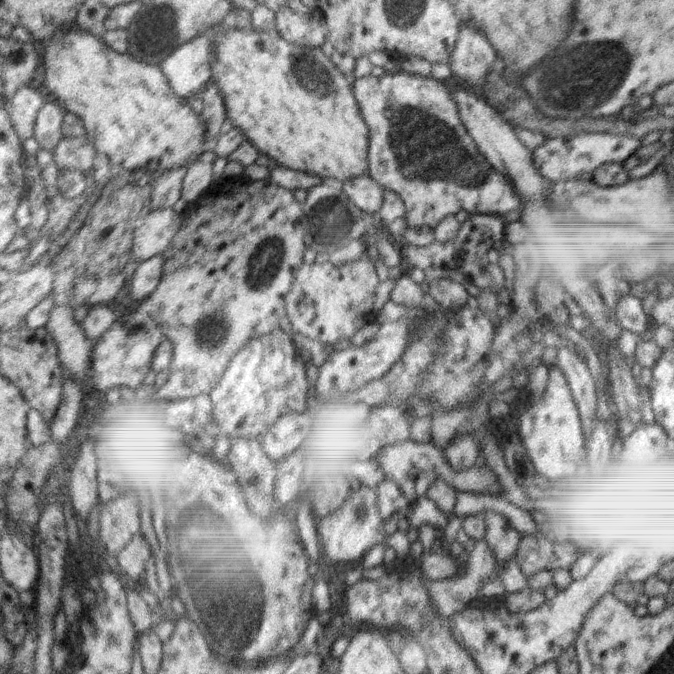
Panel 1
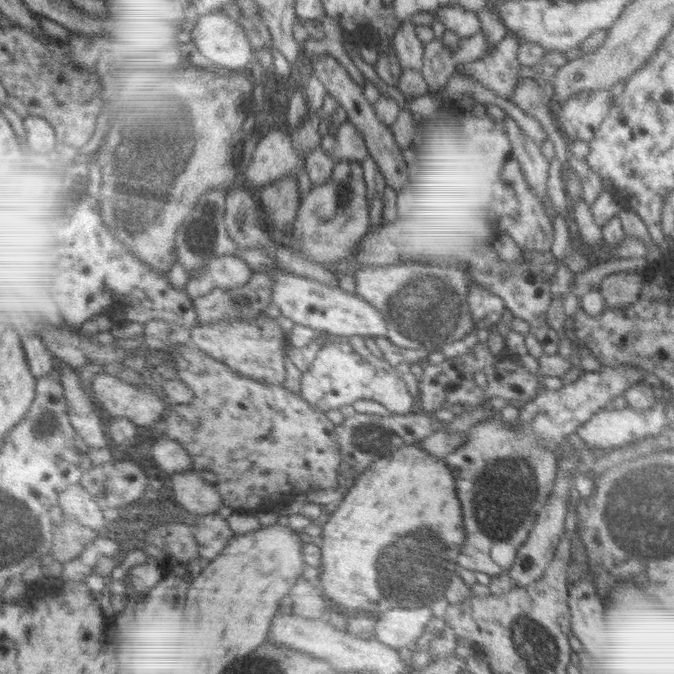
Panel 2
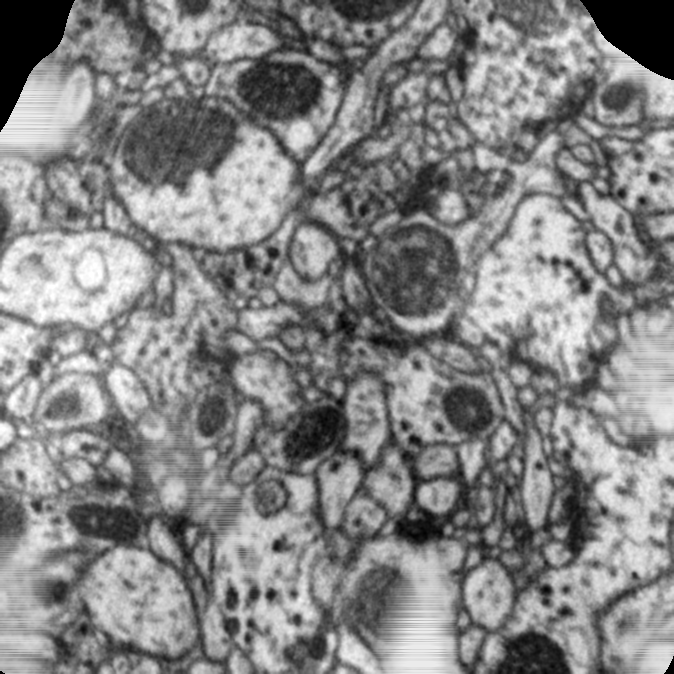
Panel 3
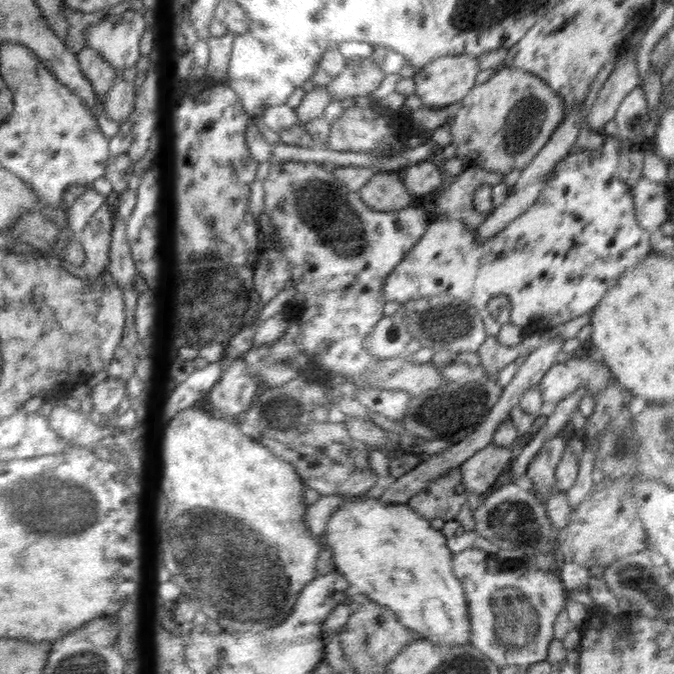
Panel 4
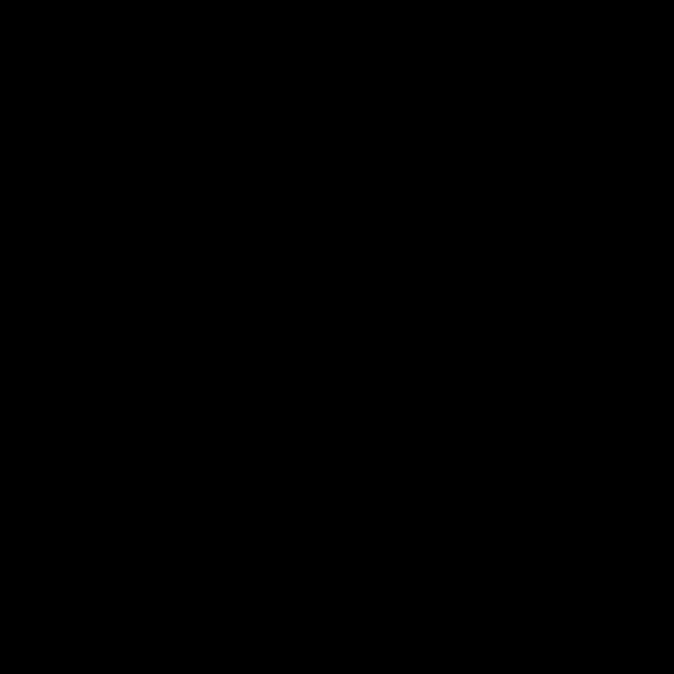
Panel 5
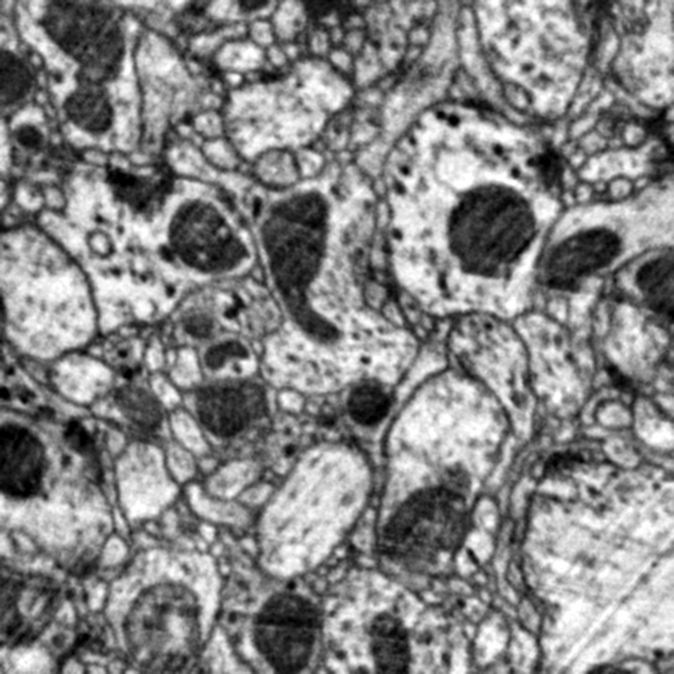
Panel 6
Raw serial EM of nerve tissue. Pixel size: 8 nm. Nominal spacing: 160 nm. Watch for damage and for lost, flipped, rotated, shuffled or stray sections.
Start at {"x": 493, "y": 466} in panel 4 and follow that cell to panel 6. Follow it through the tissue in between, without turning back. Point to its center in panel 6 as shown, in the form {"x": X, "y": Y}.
{"x": 183, "y": 427}

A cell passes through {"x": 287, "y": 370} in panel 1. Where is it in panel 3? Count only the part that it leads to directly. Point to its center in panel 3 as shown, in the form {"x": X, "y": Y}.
{"x": 261, "y": 377}

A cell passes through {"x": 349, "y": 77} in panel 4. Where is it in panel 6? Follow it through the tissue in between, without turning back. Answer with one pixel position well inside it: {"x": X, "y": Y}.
{"x": 289, "y": 17}

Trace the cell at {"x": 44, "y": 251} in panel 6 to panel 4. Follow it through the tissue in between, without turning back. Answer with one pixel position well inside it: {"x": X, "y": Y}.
{"x": 646, "y": 330}

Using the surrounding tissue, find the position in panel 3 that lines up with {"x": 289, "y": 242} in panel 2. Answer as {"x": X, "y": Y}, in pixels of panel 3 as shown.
{"x": 411, "y": 425}

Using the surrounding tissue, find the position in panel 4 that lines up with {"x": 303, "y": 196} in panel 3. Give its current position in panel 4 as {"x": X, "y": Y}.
{"x": 198, "y": 433}

